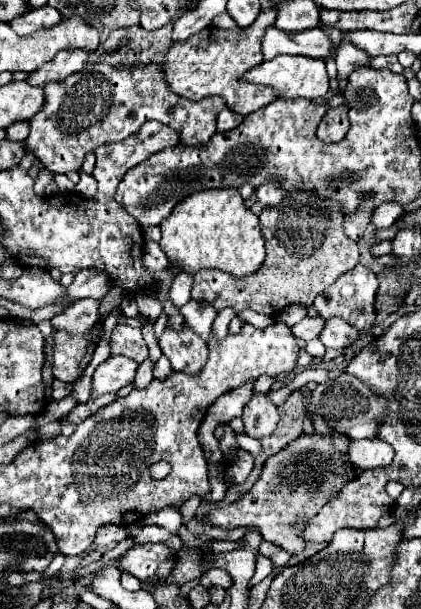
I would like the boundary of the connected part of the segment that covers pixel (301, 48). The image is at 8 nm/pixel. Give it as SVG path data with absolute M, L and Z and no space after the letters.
M270 25L270 29L266 29L262 37L262 55L266 61L282 53L326 59L330 55L330 49L332 49L332 43L328 35L318 27L306 29L300 33L288 33Z

